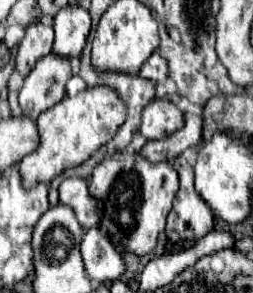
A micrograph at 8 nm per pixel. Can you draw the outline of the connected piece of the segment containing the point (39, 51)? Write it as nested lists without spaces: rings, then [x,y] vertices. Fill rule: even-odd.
[[[34,19],[26,27],[26,35],[18,47],[16,69],[20,71],[20,75],[26,77],[34,69],[36,61],[52,51],[52,43],[54,43],[54,29],[50,25],[44,25],[40,19]]]

